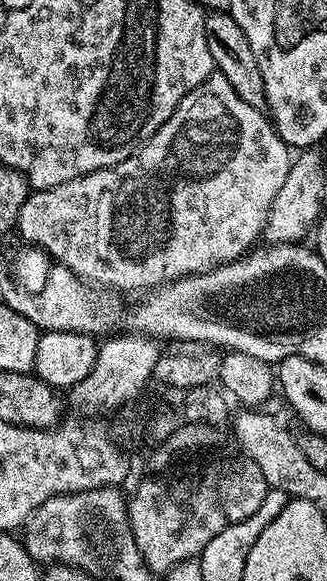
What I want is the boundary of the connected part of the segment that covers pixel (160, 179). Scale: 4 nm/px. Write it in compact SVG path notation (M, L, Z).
M215 72L200 86L193 88L193 92L189 92L189 96L181 100L181 104L177 104L173 116L169 116L166 124L139 149L139 153L129 156L124 162L118 162L116 166L106 166L103 170L86 174L83 178L74 178L48 190L28 193L25 204L21 204L17 234L24 238L24 243L39 247L58 265L71 270L77 277L96 288L102 288L107 292L118 292L120 295L135 294L138 290L150 292L159 289L160 286L167 286L178 278L187 278L191 274L204 274L205 271L213 270L216 266L224 266L227 262L244 257L266 231L273 200L277 200L277 192L281 192L281 184L285 184L285 176L289 176L292 161L292 151L279 139L270 117L263 110L253 108L253 104L241 100L233 84L229 84L229 80L225 80L223 74Z

